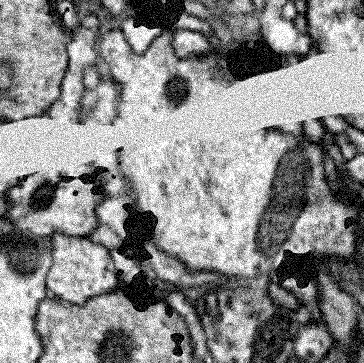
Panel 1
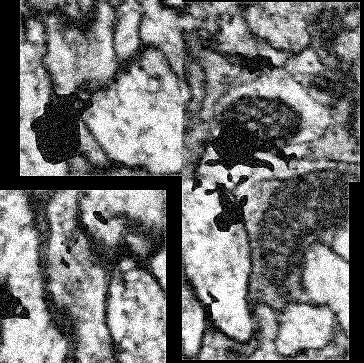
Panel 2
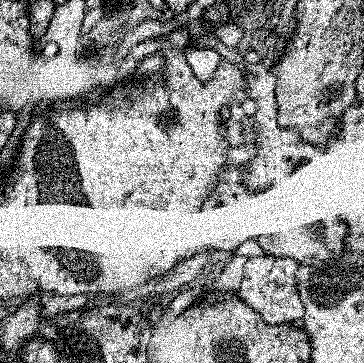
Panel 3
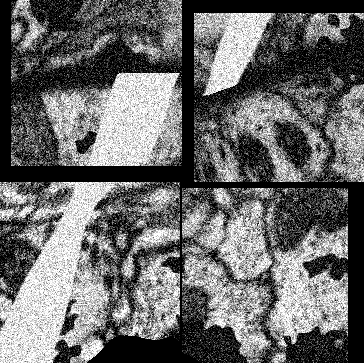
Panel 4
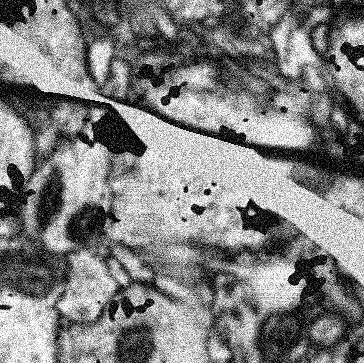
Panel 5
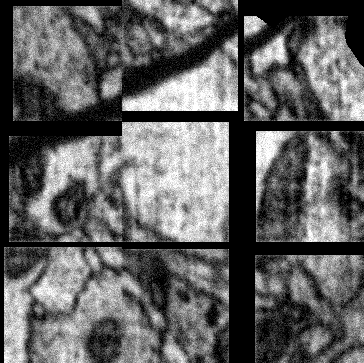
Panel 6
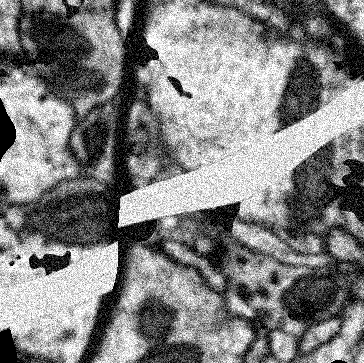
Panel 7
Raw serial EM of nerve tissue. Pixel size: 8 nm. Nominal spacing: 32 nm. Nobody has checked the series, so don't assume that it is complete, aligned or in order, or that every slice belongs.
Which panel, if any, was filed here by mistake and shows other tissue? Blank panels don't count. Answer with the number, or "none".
2

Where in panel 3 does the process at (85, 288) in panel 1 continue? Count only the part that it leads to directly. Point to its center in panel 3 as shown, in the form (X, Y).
(268, 287)

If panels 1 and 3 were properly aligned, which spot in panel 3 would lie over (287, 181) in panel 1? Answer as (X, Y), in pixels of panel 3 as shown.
(61, 175)

